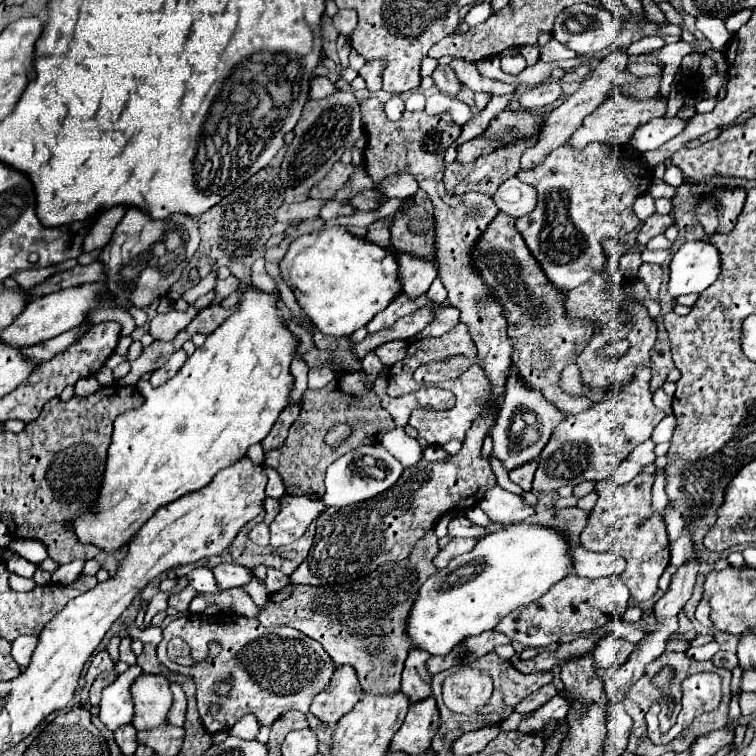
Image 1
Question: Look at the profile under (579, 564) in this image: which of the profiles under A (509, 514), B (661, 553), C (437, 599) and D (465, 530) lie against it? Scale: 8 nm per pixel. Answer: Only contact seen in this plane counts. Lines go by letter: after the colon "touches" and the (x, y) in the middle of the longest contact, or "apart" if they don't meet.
A: apart
B: touches (620, 556)
C: touches (572, 560)
D: apart

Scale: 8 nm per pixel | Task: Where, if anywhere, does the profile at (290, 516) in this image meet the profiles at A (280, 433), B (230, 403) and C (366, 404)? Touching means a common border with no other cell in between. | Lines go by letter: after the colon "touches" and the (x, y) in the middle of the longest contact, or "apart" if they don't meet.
A: apart
B: apart
C: touches (303, 495)

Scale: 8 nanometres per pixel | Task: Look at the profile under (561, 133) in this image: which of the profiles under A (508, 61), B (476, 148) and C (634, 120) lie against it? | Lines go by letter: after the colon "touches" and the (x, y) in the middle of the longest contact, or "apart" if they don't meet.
A: apart
B: touches (541, 126)
C: touches (584, 118)

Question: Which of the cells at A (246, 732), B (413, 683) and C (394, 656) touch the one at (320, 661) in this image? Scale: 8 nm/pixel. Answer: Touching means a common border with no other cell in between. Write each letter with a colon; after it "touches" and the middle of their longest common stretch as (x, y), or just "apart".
A: touches (243, 716)
B: apart
C: touches (304, 634)

